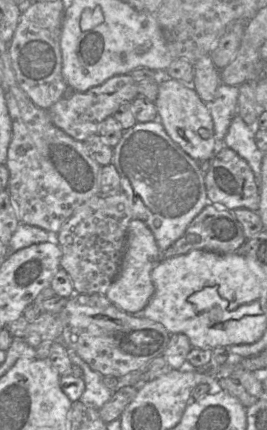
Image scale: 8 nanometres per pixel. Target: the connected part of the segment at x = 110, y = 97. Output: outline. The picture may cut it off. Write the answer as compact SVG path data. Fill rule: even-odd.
M130 74L114 75L86 92L75 91L69 99L62 97L47 110L47 113L56 127L73 139L83 142L90 135L98 134L100 123L113 116L123 102L132 102L137 95L136 81Z

